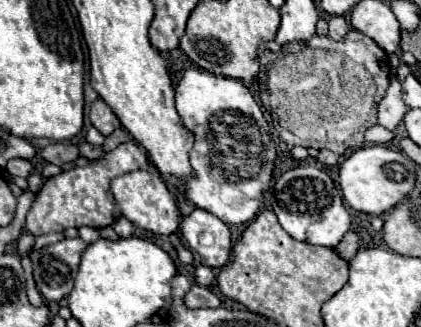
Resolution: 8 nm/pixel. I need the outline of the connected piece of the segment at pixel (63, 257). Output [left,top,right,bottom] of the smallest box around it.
[31,238,87,302]

